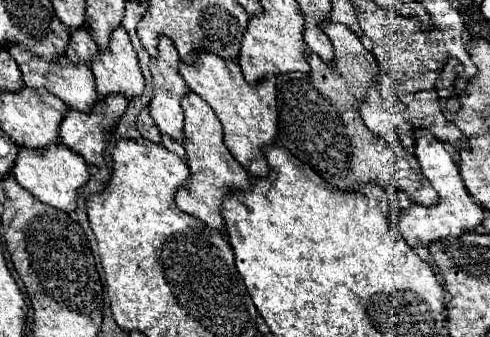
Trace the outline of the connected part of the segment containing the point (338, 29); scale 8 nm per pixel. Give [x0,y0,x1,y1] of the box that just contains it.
[276,22,440,206]

